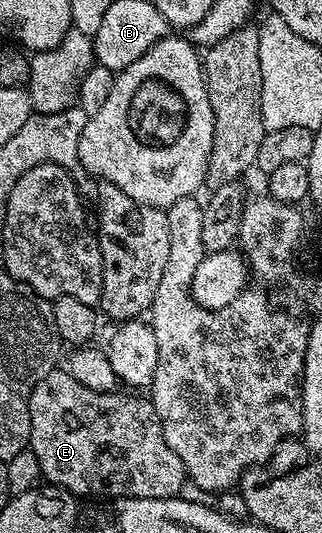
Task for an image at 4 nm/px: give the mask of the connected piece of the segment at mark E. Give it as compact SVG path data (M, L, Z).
M54 370L35 387L29 399L31 434L29 448L39 458L42 477L50 485L64 488L78 498L104 498L106 501L127 498L159 498L171 500L180 494L187 477L185 467L167 446L163 426L153 409L152 399L144 395L126 394L124 391L100 392L75 382L67 370Z

